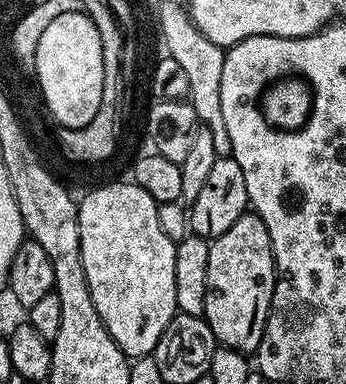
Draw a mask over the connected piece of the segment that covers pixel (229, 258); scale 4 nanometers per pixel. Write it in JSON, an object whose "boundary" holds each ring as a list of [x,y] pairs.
{"boundary":[[[252,212],[241,214],[223,236],[209,242],[203,317],[224,349],[237,350],[246,356],[257,351],[265,331],[277,276],[271,236],[259,215]]]}

